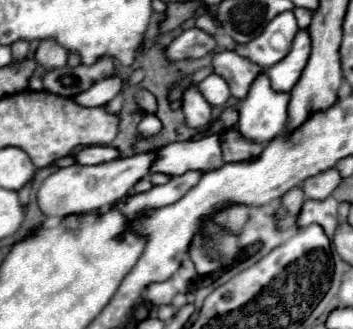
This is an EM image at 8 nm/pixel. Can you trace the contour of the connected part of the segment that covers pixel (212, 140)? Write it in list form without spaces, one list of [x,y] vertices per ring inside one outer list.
[[[212,134],[196,142],[172,142],[160,146],[160,156],[156,156],[156,164],[152,164],[150,174],[162,172],[168,176],[180,176],[188,170],[210,172],[222,168],[224,164],[220,138],[218,134]]]

